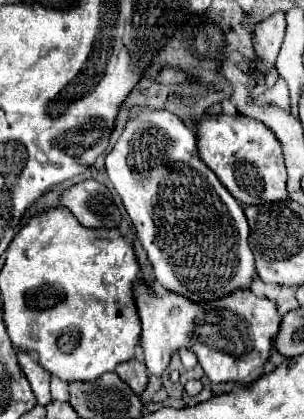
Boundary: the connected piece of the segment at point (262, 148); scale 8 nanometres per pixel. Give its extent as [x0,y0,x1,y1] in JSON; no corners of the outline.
[197,116,287,206]

